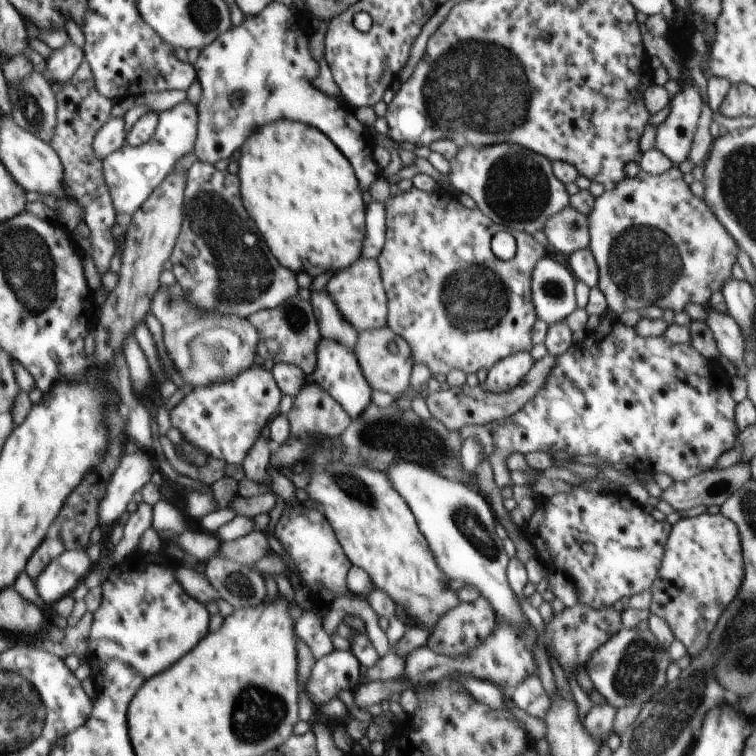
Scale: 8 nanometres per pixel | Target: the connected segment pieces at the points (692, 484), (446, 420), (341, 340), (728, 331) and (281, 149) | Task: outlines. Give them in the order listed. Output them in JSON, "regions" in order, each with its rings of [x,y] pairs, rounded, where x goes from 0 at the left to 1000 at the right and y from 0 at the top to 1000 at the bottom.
{"regions":[[[[976,611],[963,619],[944,619],[906,636],[892,636],[878,648],[874,661],[880,661],[894,677],[913,675],[923,668],[955,669],[968,653],[974,653],[995,634],[993,611]]],[[[724,468],[716,476],[708,478],[693,503],[675,519],[646,519],[635,508],[628,512],[616,508],[606,513],[595,512],[593,516],[582,515],[579,519],[567,520],[565,529],[567,544],[571,552],[586,558],[593,569],[606,571],[606,574],[611,566],[620,562],[647,565],[652,560],[660,560],[677,548],[683,548],[685,542],[690,542],[696,532],[701,532],[701,528],[712,521],[712,516],[720,513],[722,500],[728,497],[728,489],[733,489],[735,481],[738,481],[735,471],[730,468]]],[[[415,384],[410,388],[410,392],[425,444],[431,450],[442,450],[442,452],[447,452],[447,455],[452,455],[452,458],[458,458],[460,463],[468,466],[474,439],[452,421],[452,415],[447,413],[437,389],[430,384],[423,384],[423,386]]],[[[934,403],[934,431],[942,437],[942,444],[947,450],[950,463],[955,471],[960,471],[976,489],[976,496],[985,496],[989,489],[984,479],[984,444],[981,437],[968,418],[955,415],[947,409],[942,410]]],[[[388,159],[357,161],[325,183],[317,204],[313,234],[320,267],[373,352],[392,362],[405,361],[418,368],[431,360],[458,357],[479,341],[479,321],[484,315],[479,251],[466,217],[425,172]]]]}

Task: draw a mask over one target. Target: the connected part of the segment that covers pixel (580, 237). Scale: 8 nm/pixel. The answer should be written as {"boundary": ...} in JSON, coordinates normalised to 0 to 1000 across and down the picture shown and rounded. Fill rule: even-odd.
{"boundary":[[[757,271],[749,272],[743,280],[725,288],[718,306],[729,328],[733,328],[735,320],[738,335],[757,336],[779,325],[779,299],[774,286],[770,286],[765,278],[759,278]]]}

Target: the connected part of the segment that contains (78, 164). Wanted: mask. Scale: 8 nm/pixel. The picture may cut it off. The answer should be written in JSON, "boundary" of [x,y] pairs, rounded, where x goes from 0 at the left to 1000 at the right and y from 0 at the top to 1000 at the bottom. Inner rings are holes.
{"boundary":[[[116,81],[108,82],[95,106],[77,111],[66,110],[77,132],[77,167],[71,185],[66,188],[69,198],[77,204],[85,222],[85,249],[101,262],[111,278],[111,294],[119,303],[120,340],[135,365],[146,357],[146,344],[157,335],[157,323],[151,317],[148,300],[153,296],[155,275],[149,267],[144,243],[139,238],[139,225],[134,210],[123,194],[128,176],[144,161],[148,153],[151,134],[140,130],[128,118],[127,101]]]}

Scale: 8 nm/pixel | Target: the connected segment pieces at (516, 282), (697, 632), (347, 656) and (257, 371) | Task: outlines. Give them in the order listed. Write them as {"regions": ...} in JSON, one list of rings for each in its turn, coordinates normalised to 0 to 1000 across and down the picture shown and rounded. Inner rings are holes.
{"regions":[[[[546,247],[540,254],[526,253],[524,259],[513,261],[509,265],[511,270],[511,323],[503,332],[499,345],[503,351],[505,373],[508,384],[512,392],[513,399],[513,421],[511,422],[512,433],[521,438],[521,442],[526,442],[532,446],[545,463],[545,474],[548,474],[548,481],[561,481],[569,487],[569,492],[575,497],[578,495],[593,495],[598,489],[611,489],[616,495],[622,492],[631,493],[632,489],[640,487],[646,489],[651,487],[656,479],[683,468],[684,466],[701,466],[709,456],[704,452],[704,440],[706,434],[706,426],[712,423],[712,418],[708,414],[708,405],[704,399],[704,366],[706,362],[706,352],[714,341],[725,339],[724,328],[720,328],[702,310],[697,307],[685,307],[680,303],[672,303],[664,298],[651,294],[635,276],[622,276],[612,272],[606,266],[606,258],[598,255],[589,255],[586,253],[578,253],[574,255],[558,254],[550,247]],[[661,304],[671,304],[683,319],[683,336],[673,344],[663,344],[657,341],[651,329],[648,328],[648,320],[656,311],[656,307]]],[[[930,679],[921,684],[905,684],[888,696],[878,735],[868,767],[862,771],[860,808],[870,812],[886,825],[893,845],[907,856],[914,870],[921,870],[934,857],[937,844],[944,833],[960,802],[975,788],[984,770],[984,741],[976,696],[955,679]]],[[[440,858],[437,865],[422,870],[405,899],[402,915],[419,937],[431,931],[455,913],[472,910],[476,876],[463,861]]],[[[336,481],[299,505],[257,512],[224,544],[226,562],[275,606],[320,614],[328,595],[345,578],[347,566],[357,561],[357,550],[370,540],[373,522],[360,489]]]]}

